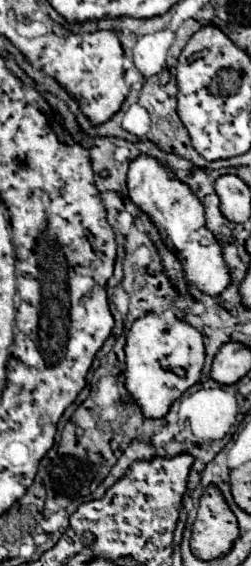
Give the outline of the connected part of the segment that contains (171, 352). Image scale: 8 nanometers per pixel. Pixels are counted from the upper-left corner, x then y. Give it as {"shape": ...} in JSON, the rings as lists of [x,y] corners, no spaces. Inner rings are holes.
{"shape":[[[146,313],[132,323],[126,335],[126,389],[142,407],[146,417],[164,417],[168,407],[200,381],[204,367],[204,337],[184,319],[164,323],[158,313]]]}

